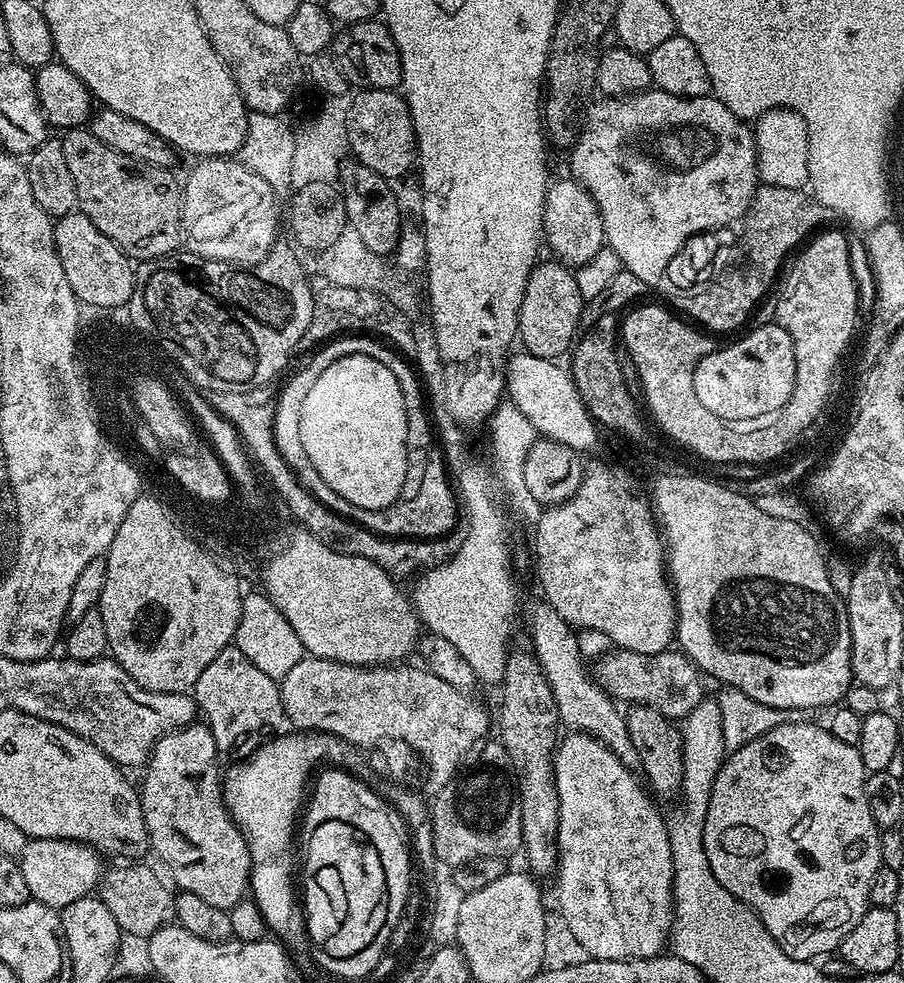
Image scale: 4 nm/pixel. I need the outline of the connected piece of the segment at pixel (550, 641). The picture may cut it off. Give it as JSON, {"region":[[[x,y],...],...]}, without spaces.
{"region":[[[540,602],[540,605],[537,606],[536,609],[532,612],[532,645],[530,645],[531,651],[534,653],[536,657],[536,661],[540,663],[542,666],[542,670],[546,674],[546,678],[550,682],[550,690],[554,690],[554,698],[556,699],[556,705],[558,706],[558,710],[560,711],[560,724],[566,726],[569,724],[569,729],[575,730],[577,732],[586,732],[596,737],[598,740],[604,741],[607,744],[608,748],[611,749],[614,755],[616,755],[621,762],[625,764],[626,767],[631,768],[633,770],[640,768],[640,759],[638,758],[638,750],[634,750],[634,746],[630,742],[630,730],[628,729],[628,721],[622,715],[622,712],[619,712],[616,707],[618,707],[617,701],[613,699],[613,697],[609,696],[607,692],[604,691],[603,688],[600,687],[599,684],[596,683],[595,679],[590,675],[589,669],[588,672],[584,669],[586,666],[586,660],[583,656],[580,655],[580,651],[578,650],[578,642],[576,641],[576,632],[573,629],[568,627],[566,621],[557,612],[555,612],[551,606],[549,606],[546,602]]]}

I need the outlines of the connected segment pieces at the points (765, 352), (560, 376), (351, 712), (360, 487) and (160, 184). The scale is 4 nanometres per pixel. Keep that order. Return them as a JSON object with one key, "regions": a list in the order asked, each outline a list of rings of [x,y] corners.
{"regions":[[[[775,322],[764,324],[753,330],[749,336],[736,340],[733,344],[717,347],[715,352],[702,358],[694,370],[694,394],[710,414],[718,414],[723,420],[741,420],[742,418],[758,418],[778,412],[790,398],[794,390],[794,342],[790,342],[790,334],[782,330]]],[[[525,351],[519,355],[513,355],[506,364],[507,399],[530,418],[541,437],[562,442],[580,454],[590,451],[596,444],[598,425],[586,410],[571,375],[565,369],[563,372],[556,360],[543,360]]],[[[317,656],[302,659],[298,662],[298,666],[294,666],[294,670],[290,670],[290,674],[286,674],[284,679],[279,681],[284,713],[288,716],[289,725],[295,726],[297,729],[329,732],[332,736],[339,736],[341,740],[352,746],[355,746],[360,740],[372,740],[372,736],[376,736],[376,732],[392,732],[392,736],[404,736],[404,740],[412,740],[412,744],[416,744],[419,752],[428,752],[428,760],[436,760],[436,764],[444,764],[444,756],[452,756],[452,752],[467,753],[476,741],[485,739],[489,735],[488,712],[478,701],[471,700],[468,692],[460,692],[454,686],[450,686],[450,682],[446,682],[428,671],[427,667],[419,667],[411,668],[408,662],[400,662],[395,666],[361,666],[359,664],[343,664],[337,660],[323,660]]],[[[359,354],[343,356],[338,358],[338,362],[326,366],[326,370],[322,370],[318,382],[314,382],[314,386],[310,386],[310,394],[306,394],[306,402],[302,402],[302,422],[298,425],[298,430],[302,434],[302,446],[305,448],[307,456],[310,457],[310,462],[314,462],[314,470],[318,470],[318,474],[322,474],[322,482],[326,482],[326,486],[330,486],[330,490],[334,490],[334,494],[342,494],[342,498],[346,498],[346,502],[350,502],[362,510],[382,510],[386,506],[396,503],[400,499],[402,482],[406,482],[406,458],[408,457],[406,410],[402,390],[398,390],[398,381],[394,379],[394,374],[390,374],[388,367],[375,360],[374,357]]],[[[84,126],[67,129],[59,137],[59,142],[62,146],[62,154],[66,154],[66,166],[70,166],[70,174],[74,178],[74,190],[78,190],[79,211],[84,212],[86,218],[90,218],[90,222],[94,222],[94,226],[98,226],[98,230],[102,230],[102,234],[106,234],[106,238],[110,238],[110,242],[114,242],[128,257],[136,262],[141,260],[156,260],[159,256],[175,253],[181,247],[180,201],[182,199],[182,184],[179,179],[175,180],[171,176],[173,173],[169,169],[159,168],[146,162],[138,162],[126,154],[118,154],[118,150],[110,150],[110,146],[105,146],[103,142],[98,142],[98,138],[94,138],[92,131]]]]}

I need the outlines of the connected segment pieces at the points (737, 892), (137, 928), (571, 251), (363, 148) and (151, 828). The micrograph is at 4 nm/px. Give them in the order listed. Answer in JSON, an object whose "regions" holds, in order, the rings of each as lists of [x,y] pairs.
{"regions":[[[[787,722],[777,728],[754,738],[748,744],[733,751],[725,759],[724,765],[718,770],[714,778],[714,786],[710,794],[708,808],[704,812],[704,849],[706,858],[710,858],[710,870],[734,898],[738,898],[747,908],[756,913],[756,917],[766,926],[768,933],[778,942],[780,949],[795,960],[815,961],[815,956],[824,956],[827,952],[835,953],[840,944],[862,922],[862,918],[869,910],[868,895],[870,882],[874,874],[882,867],[880,862],[880,833],[872,817],[867,802],[865,788],[866,773],[860,752],[854,744],[838,742],[834,734],[827,727],[816,724],[794,724]]],[[[128,862],[125,868],[112,868],[103,873],[98,885],[98,898],[114,914],[114,922],[118,922],[121,933],[147,938],[153,936],[164,925],[173,923],[174,892],[167,883],[160,881],[160,876],[152,868],[144,864]]],[[[575,178],[568,180],[553,179],[548,184],[548,193],[544,195],[543,243],[553,252],[555,259],[565,266],[580,269],[595,258],[605,247],[604,223],[602,214],[588,193],[587,188]]],[[[366,88],[357,91],[352,97],[348,107],[348,117],[345,119],[348,131],[348,147],[351,155],[362,166],[368,166],[376,174],[382,174],[385,180],[396,182],[399,176],[404,176],[408,171],[413,171],[418,160],[418,149],[416,147],[416,131],[412,125],[412,115],[408,109],[403,95],[391,88]]],[[[193,722],[184,728],[175,728],[152,747],[152,755],[143,769],[144,785],[139,785],[140,805],[148,831],[148,844],[156,856],[168,867],[171,883],[181,892],[198,894],[198,898],[219,908],[230,909],[245,899],[252,879],[250,850],[246,838],[232,821],[232,815],[224,805],[222,768],[216,765],[218,753],[214,746],[214,734],[207,723]]]]}

